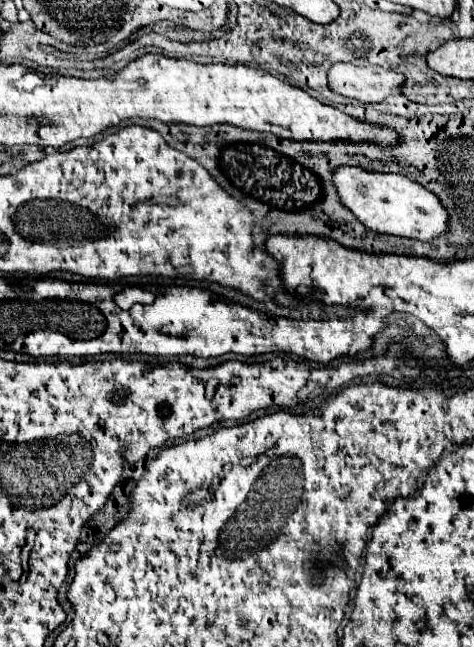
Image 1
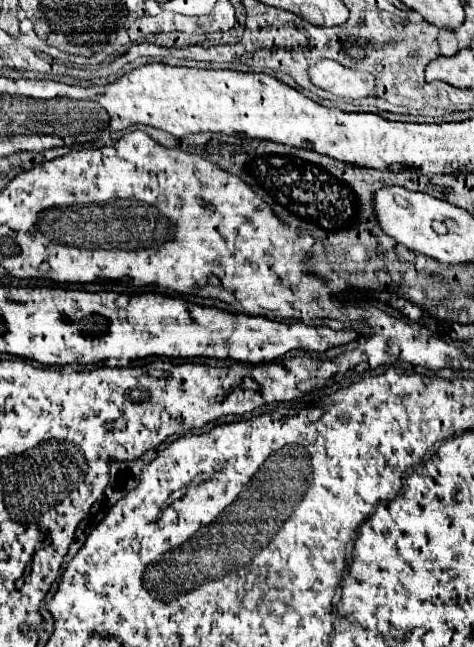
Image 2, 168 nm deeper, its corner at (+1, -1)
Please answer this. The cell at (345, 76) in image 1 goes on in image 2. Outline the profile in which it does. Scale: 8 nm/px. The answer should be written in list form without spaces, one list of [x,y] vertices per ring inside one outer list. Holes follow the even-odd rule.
[[[321,60],[309,68],[311,82],[335,96],[365,98],[375,90],[375,76],[371,72],[359,72],[341,66],[335,60]]]

